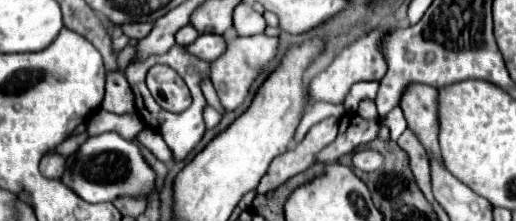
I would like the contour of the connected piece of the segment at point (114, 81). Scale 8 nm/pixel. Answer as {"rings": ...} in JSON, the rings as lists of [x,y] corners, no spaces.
{"rings":[[[112,70],[106,74],[106,96],[102,100],[102,108],[114,114],[134,112],[134,94],[122,72]]]}

